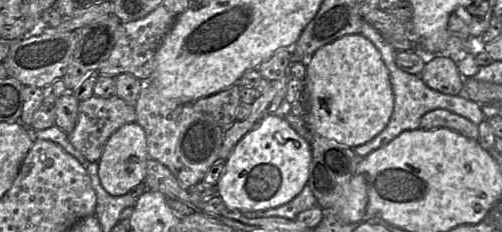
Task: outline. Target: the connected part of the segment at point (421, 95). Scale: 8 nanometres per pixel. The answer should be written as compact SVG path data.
M363 19L361 32L364 37L369 39L380 52L382 59L389 71L390 81L394 93L394 109L387 126L374 139L356 148L350 148L360 157L365 157L371 152L387 145L396 138L400 133L407 130L420 128L420 120L424 114L435 109L445 109L458 114L476 125L479 125L486 119L482 106L477 102L464 98L460 95L448 95L429 88L423 79L417 75L410 74L402 70L396 64L395 55L397 50L389 41L374 27Z

